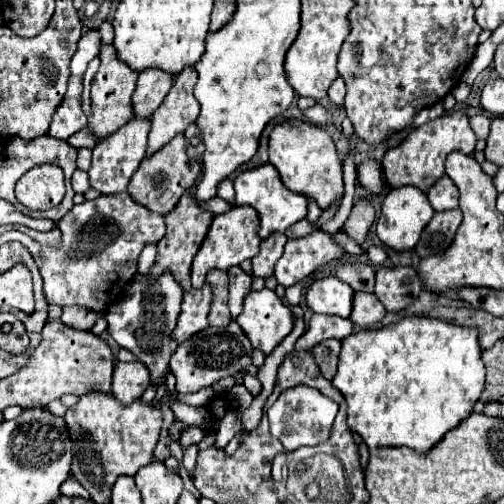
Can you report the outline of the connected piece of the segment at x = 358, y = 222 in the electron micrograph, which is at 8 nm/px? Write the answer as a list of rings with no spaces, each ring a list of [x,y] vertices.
[[[361,201],[359,205],[353,207],[349,219],[343,225],[343,231],[349,237],[353,237],[357,243],[363,243],[365,235],[367,235],[367,231],[369,231],[369,227],[371,227],[373,221],[375,221],[373,203],[371,201]]]

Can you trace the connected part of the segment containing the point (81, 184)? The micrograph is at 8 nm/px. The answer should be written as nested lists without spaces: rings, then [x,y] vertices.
[[[75,171],[71,185],[73,185],[75,193],[85,193],[89,189],[89,175],[85,171]]]

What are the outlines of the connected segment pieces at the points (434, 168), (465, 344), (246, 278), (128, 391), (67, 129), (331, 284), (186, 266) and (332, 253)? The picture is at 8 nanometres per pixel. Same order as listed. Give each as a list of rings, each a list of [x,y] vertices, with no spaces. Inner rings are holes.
[[[453,111],[453,113],[447,113],[433,121],[427,121],[425,125],[415,127],[399,147],[393,147],[383,155],[381,163],[383,163],[385,181],[391,189],[397,189],[403,185],[413,185],[425,193],[437,179],[441,179],[445,175],[443,165],[445,165],[447,155],[453,151],[471,155],[475,151],[475,141],[477,141],[477,137],[475,137],[473,129],[469,127],[469,117],[463,111]]]
[[[415,315],[415,317],[403,317],[399,323],[377,329],[377,331],[359,331],[355,335],[349,335],[341,341],[341,355],[339,355],[339,369],[333,377],[333,387],[341,391],[341,395],[347,401],[347,427],[353,433],[359,433],[365,441],[365,445],[369,449],[373,447],[409,447],[415,449],[419,453],[427,453],[429,449],[433,449],[447,431],[455,429],[463,419],[467,419],[473,413],[473,405],[479,401],[479,395],[485,387],[485,367],[481,361],[481,351],[479,351],[479,343],[477,343],[477,335],[475,331],[467,331],[467,327],[455,327],[453,323],[441,321],[441,319],[429,319],[423,315]]]
[[[231,267],[229,271],[229,309],[233,319],[243,311],[243,301],[251,293],[251,275],[243,273],[241,267]]]
[[[135,361],[135,363],[115,363],[115,371],[113,371],[113,397],[123,403],[129,405],[135,399],[139,399],[143,395],[143,391],[151,385],[151,379],[147,379],[147,367],[143,367],[143,363]]]
[[[71,75],[69,77],[69,89],[63,97],[63,103],[57,107],[49,135],[55,139],[67,139],[69,135],[81,131],[87,125],[87,117],[81,109],[81,91],[83,91],[83,77]]]
[[[323,277],[311,285],[305,297],[307,297],[307,305],[315,313],[349,317],[353,307],[353,295],[355,291],[351,291],[351,287],[347,287],[347,283],[343,283],[341,279]]]
[[[185,193],[185,195],[179,199],[179,203],[175,205],[175,209],[173,209],[169,215],[165,215],[167,233],[165,233],[165,237],[157,243],[157,257],[155,257],[155,263],[153,263],[151,273],[147,273],[147,275],[151,275],[153,279],[157,279],[157,277],[163,275],[165,271],[169,271],[169,273],[175,277],[175,281],[183,287],[183,291],[189,291],[189,289],[191,289],[191,261],[193,261],[193,257],[197,255],[197,251],[199,251],[199,247],[201,247],[201,243],[203,243],[203,239],[205,239],[205,235],[207,235],[207,229],[209,229],[209,225],[211,225],[211,219],[213,219],[213,215],[207,213],[207,211],[203,211],[203,209],[191,199],[191,195]]]
[[[317,229],[305,237],[287,241],[285,253],[275,265],[275,279],[279,285],[291,287],[309,277],[321,265],[339,261],[343,255],[345,249],[335,243],[333,235]]]

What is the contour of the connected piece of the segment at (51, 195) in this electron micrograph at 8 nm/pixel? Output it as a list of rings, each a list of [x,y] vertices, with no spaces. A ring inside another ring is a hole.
[[[53,164],[33,167],[17,181],[15,195],[31,211],[55,207],[65,195],[63,170]]]

